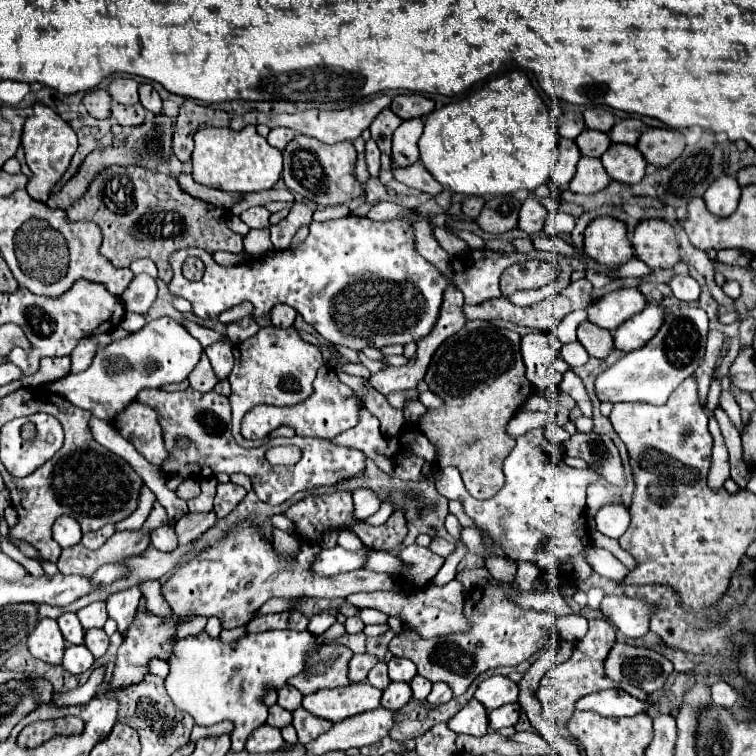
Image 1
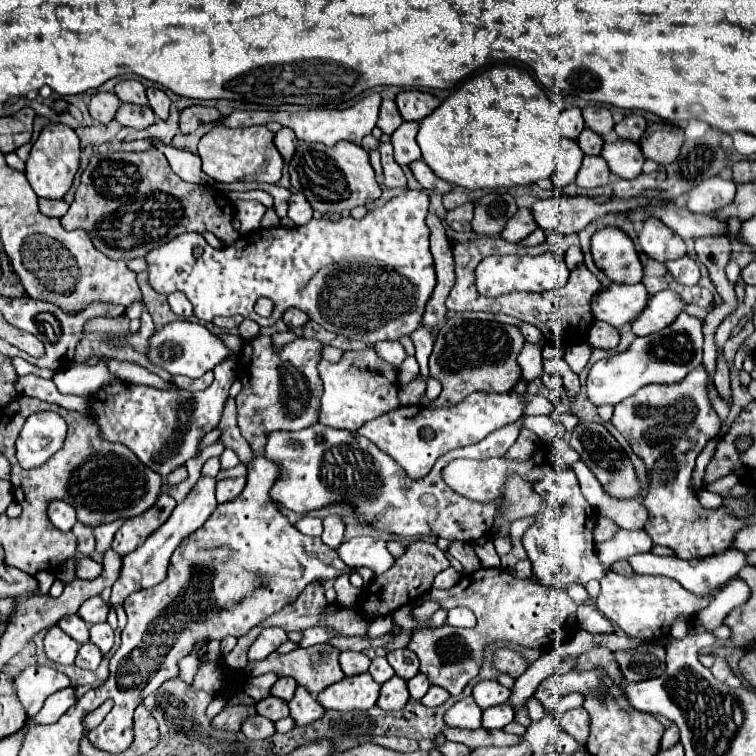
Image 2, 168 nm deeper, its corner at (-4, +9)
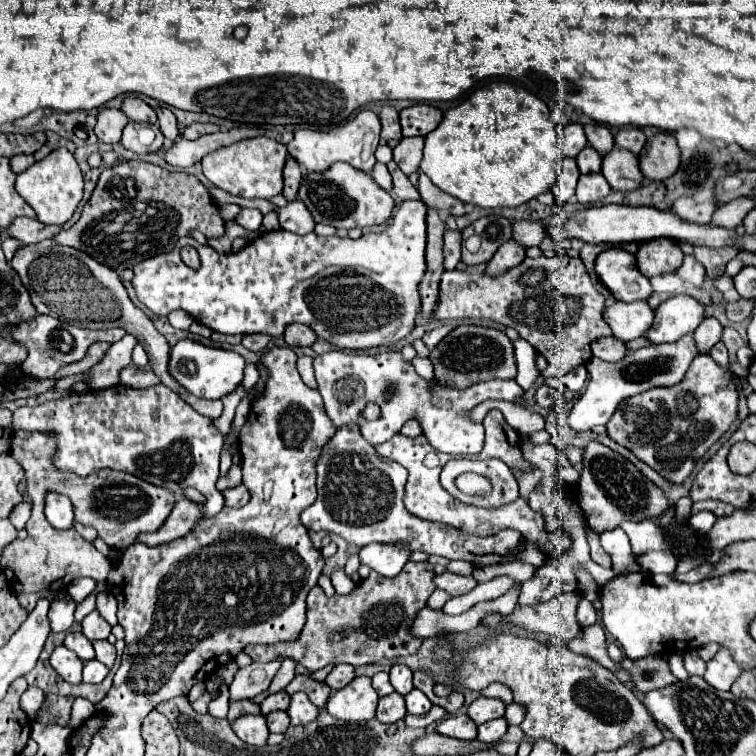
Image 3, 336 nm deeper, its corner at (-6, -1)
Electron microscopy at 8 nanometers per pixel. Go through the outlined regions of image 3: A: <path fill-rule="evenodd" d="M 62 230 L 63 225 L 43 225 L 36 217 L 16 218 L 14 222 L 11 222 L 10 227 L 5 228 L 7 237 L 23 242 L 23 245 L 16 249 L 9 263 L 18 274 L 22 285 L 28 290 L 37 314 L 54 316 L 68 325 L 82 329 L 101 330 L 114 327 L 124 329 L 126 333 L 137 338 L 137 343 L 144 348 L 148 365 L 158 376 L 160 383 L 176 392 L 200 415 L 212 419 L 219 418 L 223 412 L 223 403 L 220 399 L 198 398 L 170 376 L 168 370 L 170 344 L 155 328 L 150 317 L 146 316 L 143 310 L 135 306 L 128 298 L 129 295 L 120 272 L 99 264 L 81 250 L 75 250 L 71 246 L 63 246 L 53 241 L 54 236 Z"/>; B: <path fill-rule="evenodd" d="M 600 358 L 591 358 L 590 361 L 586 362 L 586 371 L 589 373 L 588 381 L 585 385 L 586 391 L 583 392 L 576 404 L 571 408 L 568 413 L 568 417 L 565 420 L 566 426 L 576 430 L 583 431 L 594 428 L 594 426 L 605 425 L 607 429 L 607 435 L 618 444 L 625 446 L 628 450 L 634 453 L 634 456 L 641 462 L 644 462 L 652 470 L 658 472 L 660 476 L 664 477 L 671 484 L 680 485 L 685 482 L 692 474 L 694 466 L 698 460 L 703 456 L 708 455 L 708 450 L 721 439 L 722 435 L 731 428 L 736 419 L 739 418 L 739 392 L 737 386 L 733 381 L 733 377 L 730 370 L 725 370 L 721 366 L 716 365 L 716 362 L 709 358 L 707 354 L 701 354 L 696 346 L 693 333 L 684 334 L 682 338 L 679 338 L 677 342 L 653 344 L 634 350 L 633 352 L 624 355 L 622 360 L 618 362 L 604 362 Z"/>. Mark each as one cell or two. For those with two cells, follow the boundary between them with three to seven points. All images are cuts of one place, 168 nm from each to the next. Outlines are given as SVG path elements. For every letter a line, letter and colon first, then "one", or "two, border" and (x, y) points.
A: two, border (52, 239), (46, 238), (42, 241), (23, 245)
B: two, border (700, 354), (689, 364), (685, 375), (678, 383), (651, 387), (626, 397), (604, 424)

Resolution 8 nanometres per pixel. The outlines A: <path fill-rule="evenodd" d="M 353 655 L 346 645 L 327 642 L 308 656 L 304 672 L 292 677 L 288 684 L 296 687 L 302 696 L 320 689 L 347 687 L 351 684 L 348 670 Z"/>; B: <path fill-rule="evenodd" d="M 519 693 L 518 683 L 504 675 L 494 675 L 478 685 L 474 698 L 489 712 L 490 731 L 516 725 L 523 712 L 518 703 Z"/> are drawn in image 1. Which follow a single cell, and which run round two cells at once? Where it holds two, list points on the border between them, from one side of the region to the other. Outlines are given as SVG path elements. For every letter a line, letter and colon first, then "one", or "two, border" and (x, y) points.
A: one
B: two, border (517, 702), (503, 704), (489, 712)

